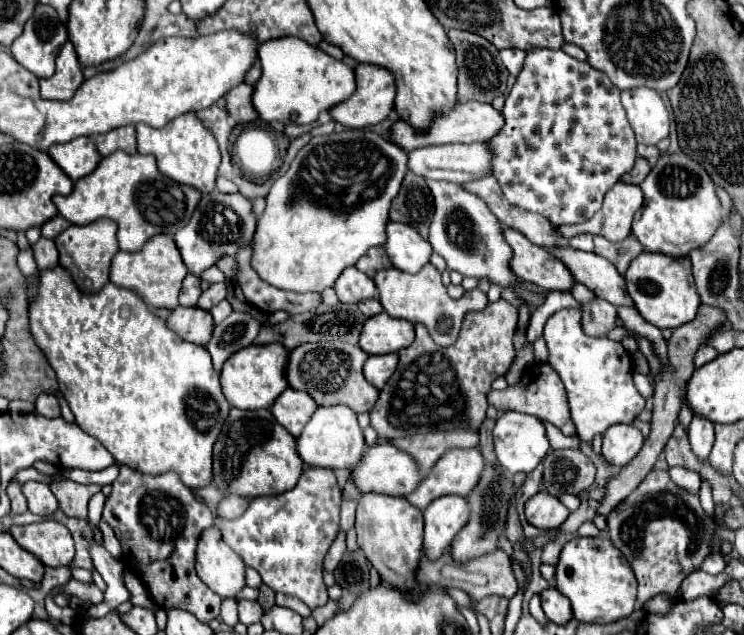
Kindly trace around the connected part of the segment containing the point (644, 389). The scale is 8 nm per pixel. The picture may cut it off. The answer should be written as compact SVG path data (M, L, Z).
M633 374L633 380L635 380L637 390L639 390L639 392L641 392L645 398L653 396L653 388L651 388L651 384L649 384L647 376L643 376L643 374Z

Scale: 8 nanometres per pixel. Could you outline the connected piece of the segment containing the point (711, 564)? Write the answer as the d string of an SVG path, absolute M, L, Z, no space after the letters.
M713 553L709 555L700 566L700 570L703 570L709 574L717 575L721 573L726 567L724 558L720 553Z

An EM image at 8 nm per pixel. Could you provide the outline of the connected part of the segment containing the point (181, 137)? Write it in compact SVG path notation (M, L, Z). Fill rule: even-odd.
M193 112L177 116L163 128L151 128L147 124L139 124L137 150L139 154L155 154L159 172L163 172L165 176L171 176L173 180L179 180L181 184L191 184L193 188L199 188L203 194L215 188L217 168L221 164L219 144L215 136L209 130L205 130L197 114Z

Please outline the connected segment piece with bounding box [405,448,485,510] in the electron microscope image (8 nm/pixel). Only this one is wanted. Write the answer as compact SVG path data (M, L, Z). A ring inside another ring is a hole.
M451 448L447 450L439 460L437 464L431 468L431 472L421 480L421 484L411 492L407 494L405 498L419 510L425 510L429 502L433 502L435 498L439 496L445 496L445 494L455 494L455 496L467 496L471 492L471 488L475 488L475 484L479 482L479 476L483 472L483 466L485 466L485 460L481 456L481 452L477 448Z

